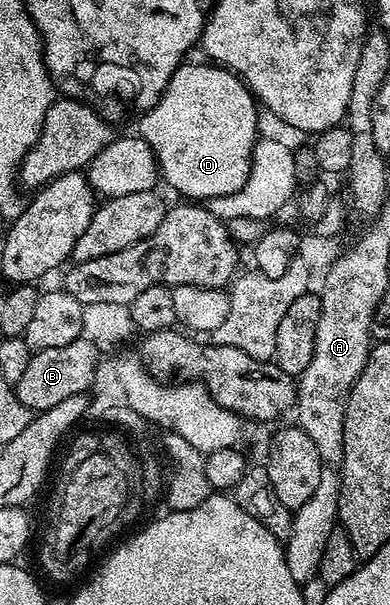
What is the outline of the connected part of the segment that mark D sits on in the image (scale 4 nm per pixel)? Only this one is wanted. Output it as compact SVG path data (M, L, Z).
M211 62L191 63L180 64L163 91L163 97L138 117L138 135L151 147L158 175L161 180L163 176L162 183L166 187L177 190L180 197L188 201L206 202L233 194L245 186L251 173L251 155L260 135L260 109L251 89L231 69Z

